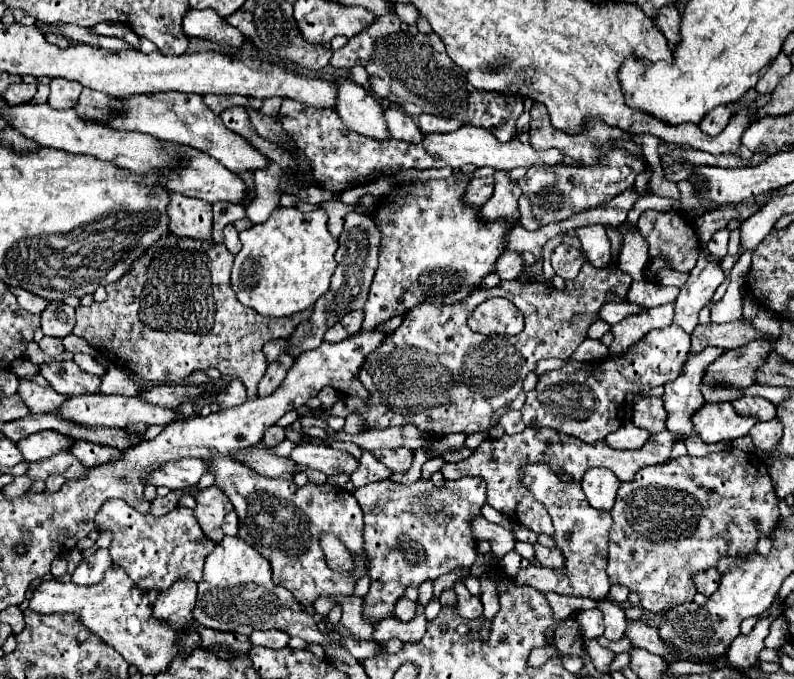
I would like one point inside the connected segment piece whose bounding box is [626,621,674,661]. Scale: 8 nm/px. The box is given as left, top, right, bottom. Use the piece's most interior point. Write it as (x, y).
(640, 635)

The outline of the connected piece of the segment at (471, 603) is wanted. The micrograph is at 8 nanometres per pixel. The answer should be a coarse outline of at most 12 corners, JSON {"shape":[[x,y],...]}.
{"shape":[[458,581],[454,585],[456,611],[466,619],[482,615],[480,597],[468,593]]}

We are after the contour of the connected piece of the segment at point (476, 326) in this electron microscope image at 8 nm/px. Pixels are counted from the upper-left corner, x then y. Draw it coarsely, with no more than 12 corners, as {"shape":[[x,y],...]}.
{"shape":[[488,299],[468,317],[476,333],[516,335],[522,313],[508,299]]}

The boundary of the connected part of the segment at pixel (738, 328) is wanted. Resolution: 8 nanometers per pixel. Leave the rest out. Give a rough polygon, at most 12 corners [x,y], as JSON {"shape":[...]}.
{"shape":[[740,321],[698,325],[690,353],[700,349],[736,349],[766,337]]}

